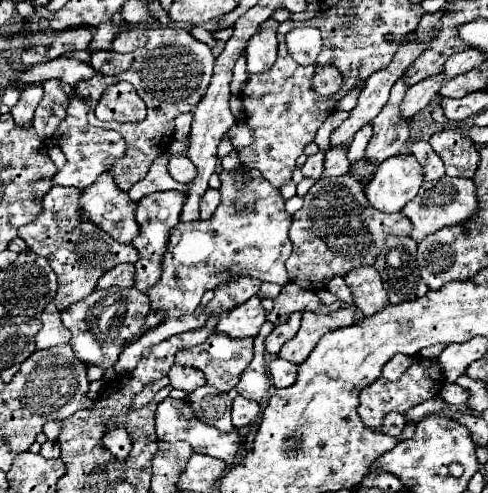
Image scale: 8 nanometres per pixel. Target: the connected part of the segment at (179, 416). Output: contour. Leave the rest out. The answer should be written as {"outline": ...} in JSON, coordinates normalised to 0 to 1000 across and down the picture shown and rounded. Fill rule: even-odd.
{"outline":[[[336,807],[328,819],[324,819],[324,832],[320,832],[320,880],[328,892],[336,897],[365,897],[365,892],[377,892],[385,897],[398,917],[406,921],[426,921],[426,925],[439,925],[447,933],[459,933],[467,941],[475,941],[480,925],[484,925],[484,913],[488,913],[488,876],[471,876],[471,880],[459,880],[451,872],[443,872],[439,864],[426,864],[418,856],[410,856],[381,811],[357,811],[357,807]]]}

